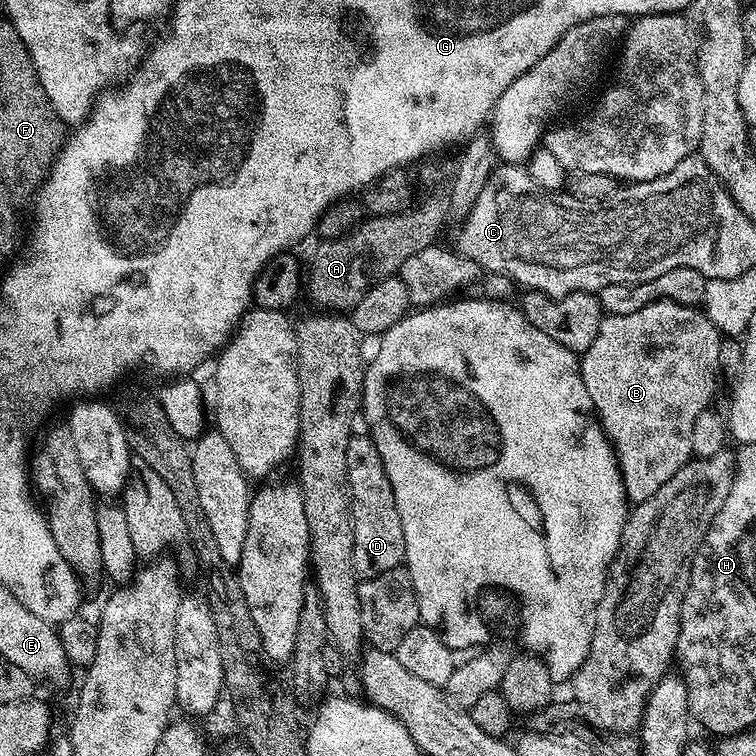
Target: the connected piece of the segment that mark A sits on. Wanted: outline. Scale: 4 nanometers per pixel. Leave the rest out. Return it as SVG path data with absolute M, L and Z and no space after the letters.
M424 162L419 165L420 168L420 182L418 178L418 184L420 184L424 189L419 189L418 199L406 209L403 209L401 212L386 214L385 216L376 216L369 215L367 218L360 221L360 225L354 229L352 232L347 232L345 236L339 236L337 240L320 240L317 243L317 248L312 252L312 265L307 265L306 268L306 296L309 296L310 299L313 300L317 305L315 306L320 310L331 310L336 314L344 314L347 313L356 303L358 302L358 298L362 298L362 294L366 294L366 290L370 290L370 286L372 284L377 284L379 280L382 278L386 278L387 276L397 275L400 271L400 267L402 266L402 262L406 262L406 258L410 258L410 254L418 254L418 250L426 250L430 245L437 243L438 237L436 235L440 232L440 226L443 224L444 219L447 216L450 216L450 209L452 206L452 190L449 184L450 180L450 172L443 168L440 164L428 164L432 162Z

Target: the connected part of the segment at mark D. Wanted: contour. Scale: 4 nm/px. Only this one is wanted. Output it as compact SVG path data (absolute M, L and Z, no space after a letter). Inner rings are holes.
M354 434L350 438L350 446L346 450L346 474L354 530L352 568L360 580L369 580L404 564L402 518L398 518L394 490L390 490L390 478L386 478L386 466L382 466L382 454L378 454L378 446L374 446L371 436Z

